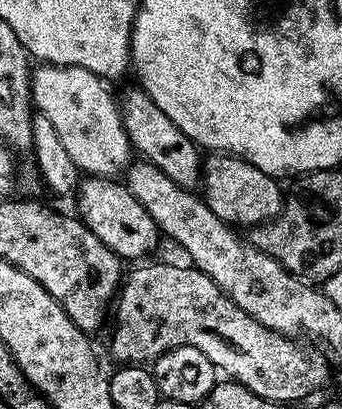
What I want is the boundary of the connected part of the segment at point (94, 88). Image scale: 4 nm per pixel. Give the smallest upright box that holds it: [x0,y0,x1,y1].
[31,64,131,179]

